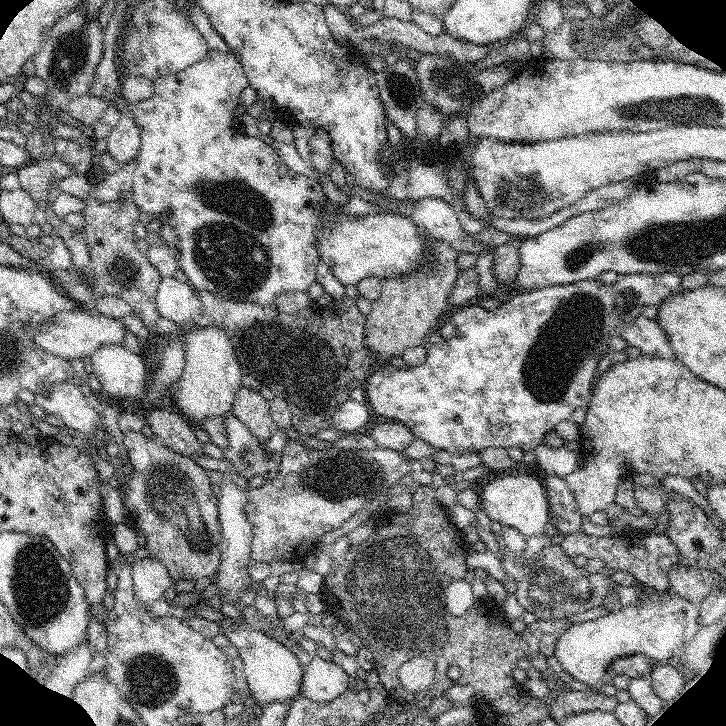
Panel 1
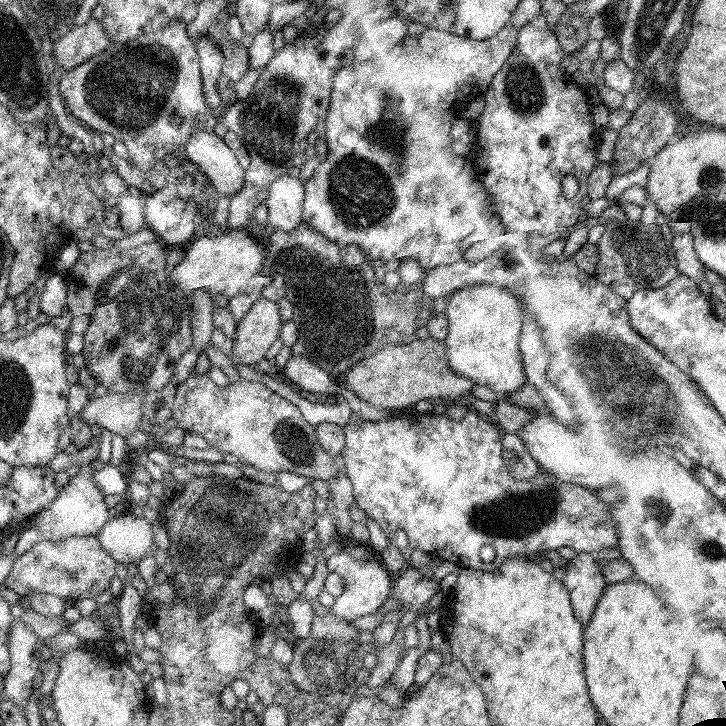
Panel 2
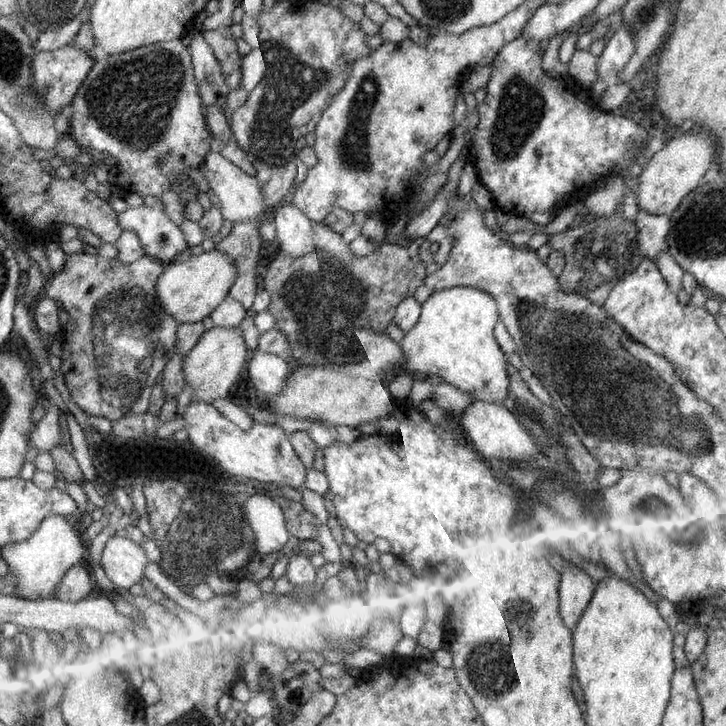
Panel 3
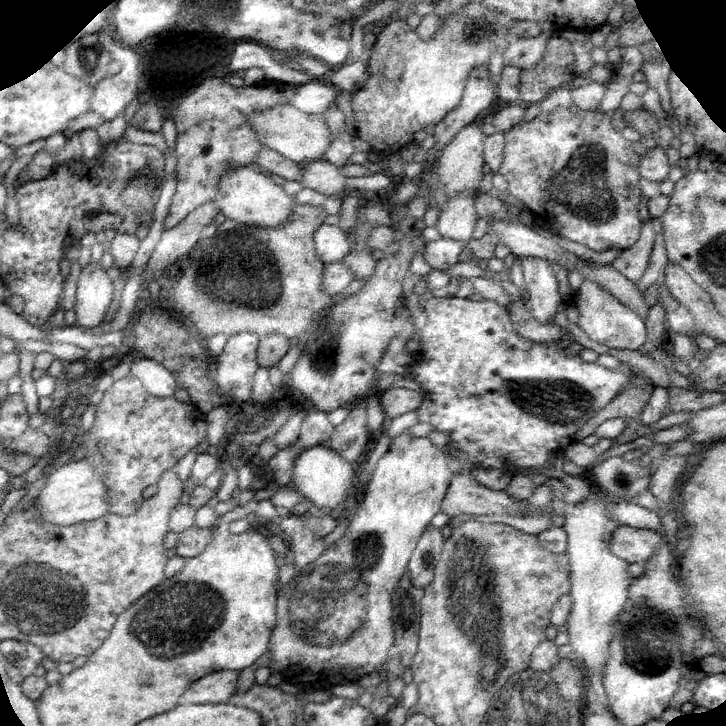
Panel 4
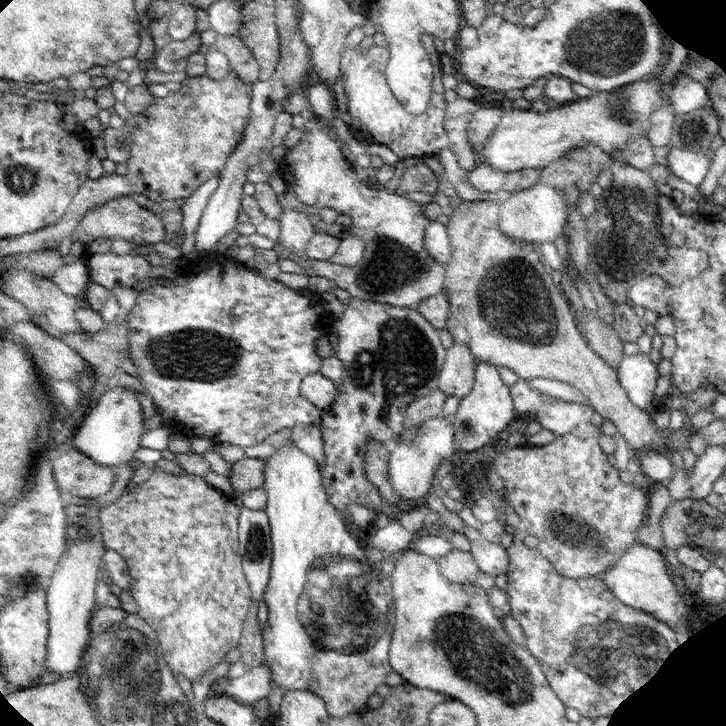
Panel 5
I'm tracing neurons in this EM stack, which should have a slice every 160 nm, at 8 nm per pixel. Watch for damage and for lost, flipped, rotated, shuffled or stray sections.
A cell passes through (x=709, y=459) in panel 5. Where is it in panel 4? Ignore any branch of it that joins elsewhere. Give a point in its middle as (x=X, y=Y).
(x=13, y=416)

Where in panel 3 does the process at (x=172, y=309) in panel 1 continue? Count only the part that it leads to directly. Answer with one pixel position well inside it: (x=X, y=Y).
(x=296, y=236)

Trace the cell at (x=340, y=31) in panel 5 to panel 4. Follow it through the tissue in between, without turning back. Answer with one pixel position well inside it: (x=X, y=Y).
(x=479, y=94)

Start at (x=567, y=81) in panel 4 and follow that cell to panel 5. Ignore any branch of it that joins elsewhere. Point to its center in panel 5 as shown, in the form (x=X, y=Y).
(x=259, y=34)

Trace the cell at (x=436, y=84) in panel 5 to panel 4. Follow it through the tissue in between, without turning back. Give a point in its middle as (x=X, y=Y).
(x=431, y=87)

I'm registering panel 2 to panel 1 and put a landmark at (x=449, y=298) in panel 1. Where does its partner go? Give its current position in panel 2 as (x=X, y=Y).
(x=483, y=392)

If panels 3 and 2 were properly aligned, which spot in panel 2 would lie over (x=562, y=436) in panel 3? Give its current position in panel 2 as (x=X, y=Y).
(x=597, y=452)

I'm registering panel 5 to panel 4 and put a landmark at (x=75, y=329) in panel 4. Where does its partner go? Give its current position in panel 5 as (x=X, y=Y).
(x=650, y=397)

